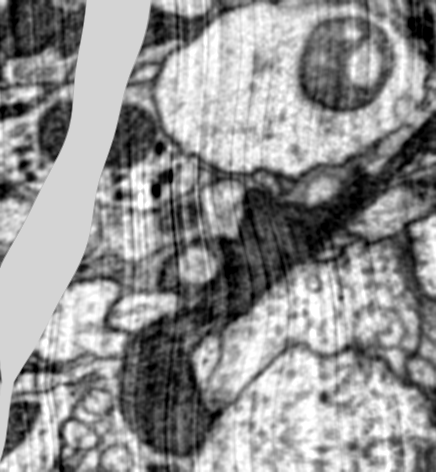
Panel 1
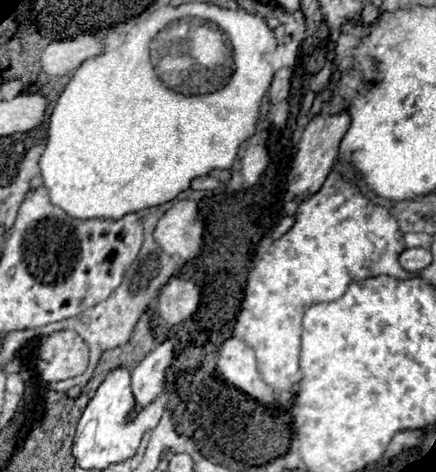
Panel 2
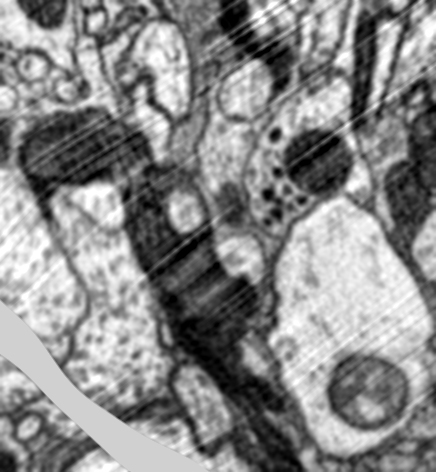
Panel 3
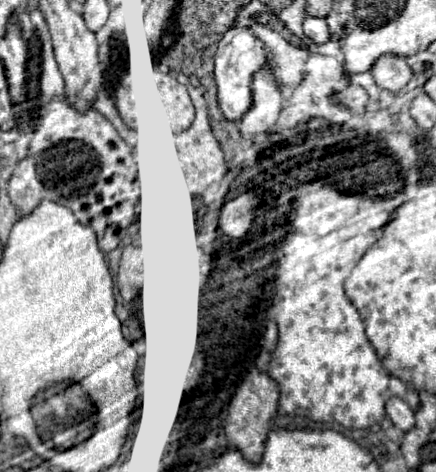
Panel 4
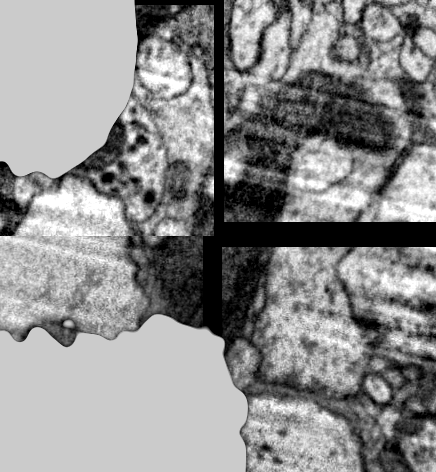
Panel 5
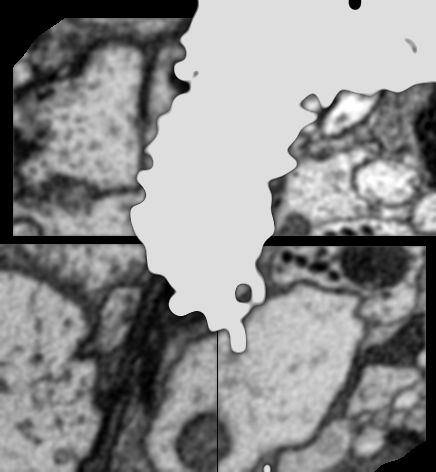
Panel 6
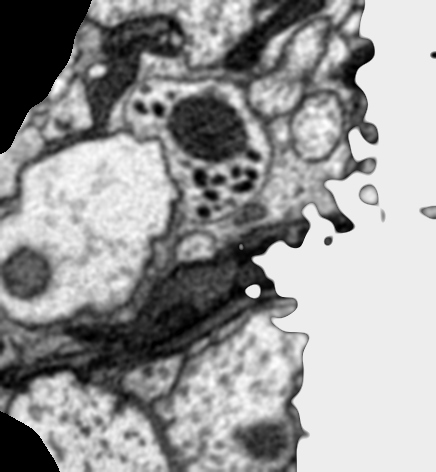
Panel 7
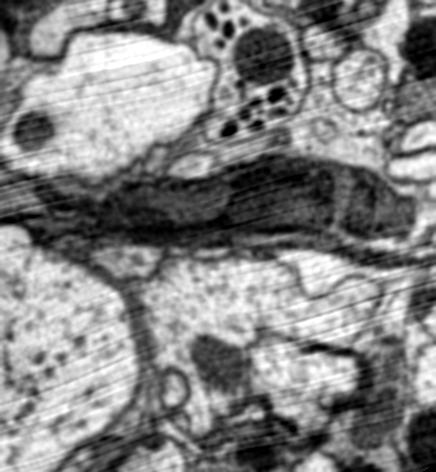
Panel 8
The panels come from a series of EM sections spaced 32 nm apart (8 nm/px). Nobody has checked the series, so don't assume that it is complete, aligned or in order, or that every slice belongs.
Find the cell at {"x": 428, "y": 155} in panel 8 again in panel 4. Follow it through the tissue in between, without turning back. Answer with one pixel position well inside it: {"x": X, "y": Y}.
{"x": 258, "y": 120}

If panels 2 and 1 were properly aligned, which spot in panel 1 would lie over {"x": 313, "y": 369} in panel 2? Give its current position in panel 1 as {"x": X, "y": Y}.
{"x": 247, "y": 402}

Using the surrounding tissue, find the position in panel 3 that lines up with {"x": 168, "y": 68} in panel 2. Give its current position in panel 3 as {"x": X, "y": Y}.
{"x": 373, "y": 368}

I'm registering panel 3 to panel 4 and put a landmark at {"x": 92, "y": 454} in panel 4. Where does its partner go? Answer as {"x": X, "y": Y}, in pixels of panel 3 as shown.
{"x": 345, "y": 433}

